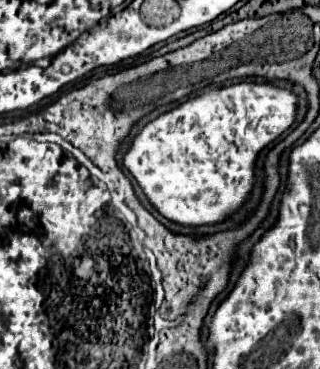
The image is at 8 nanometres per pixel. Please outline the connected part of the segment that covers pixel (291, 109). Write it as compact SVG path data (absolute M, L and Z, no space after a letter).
M240 81L228 87L218 87L180 103L176 109L162 113L146 127L142 127L132 139L132 145L128 147L122 163L136 179L136 183L142 187L150 205L164 219L182 227L216 225L226 221L248 201L248 195L256 183L254 175L256 157L264 147L268 147L274 139L278 139L284 131L288 131L294 125L296 109L298 109L298 95L274 83Z

